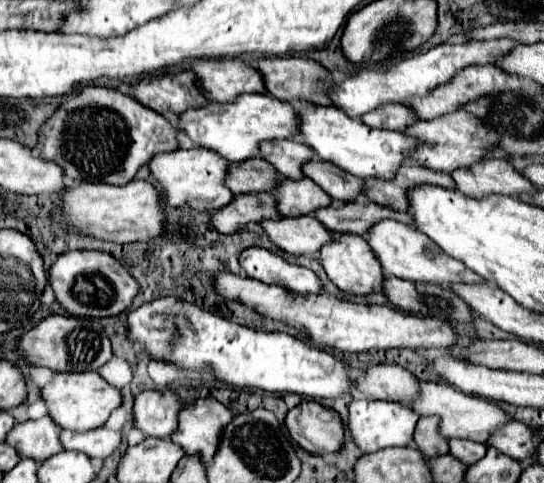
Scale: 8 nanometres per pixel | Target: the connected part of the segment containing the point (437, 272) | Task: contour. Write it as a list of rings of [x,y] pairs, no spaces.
[[[379,221],[375,227],[371,227],[367,235],[367,243],[371,245],[373,253],[377,255],[379,263],[385,269],[387,277],[399,277],[407,281],[417,283],[435,283],[441,287],[453,285],[453,283],[483,283],[475,271],[459,263],[457,259],[451,259],[445,251],[439,253],[439,245],[435,245],[427,235],[423,235],[419,229],[403,225],[399,221]]]

